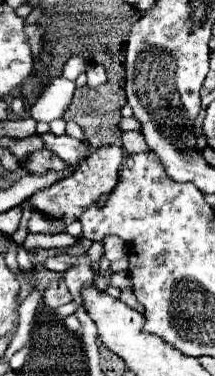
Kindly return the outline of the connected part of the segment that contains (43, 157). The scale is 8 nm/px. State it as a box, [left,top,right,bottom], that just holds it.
[24,151,70,175]

